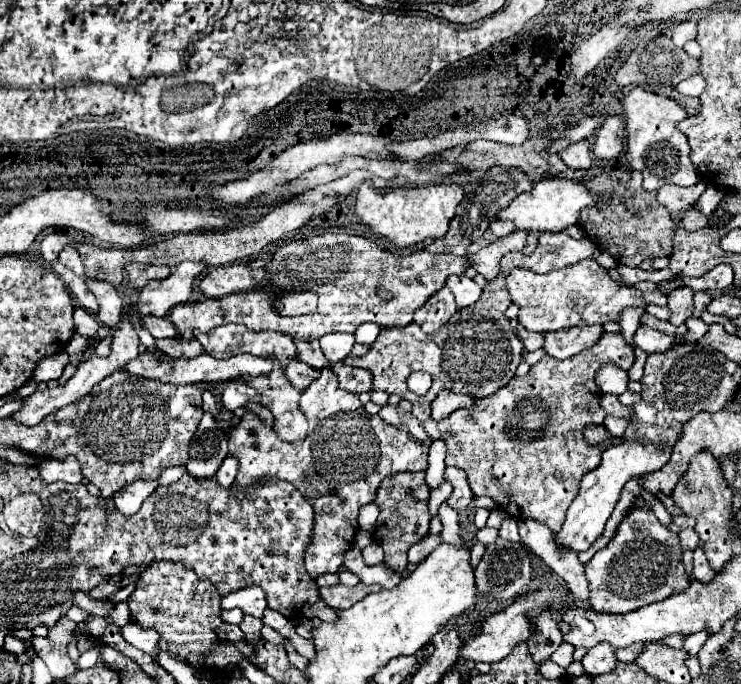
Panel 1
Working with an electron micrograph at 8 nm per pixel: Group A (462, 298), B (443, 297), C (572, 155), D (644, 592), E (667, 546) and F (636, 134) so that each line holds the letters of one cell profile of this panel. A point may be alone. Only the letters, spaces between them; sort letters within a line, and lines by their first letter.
A
B
C
D E
F

